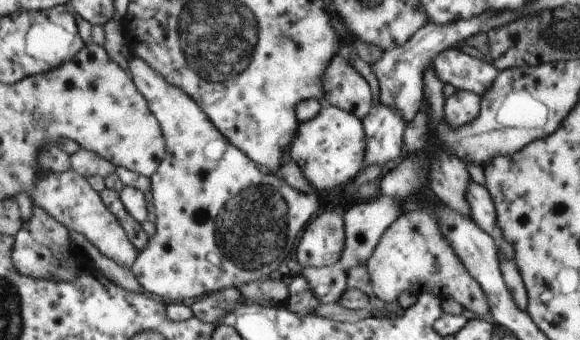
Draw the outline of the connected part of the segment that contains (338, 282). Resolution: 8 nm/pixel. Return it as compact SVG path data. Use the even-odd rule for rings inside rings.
M333 266L322 268L302 267L301 277L310 282L314 295L323 304L338 303L343 292L347 290L345 271Z

